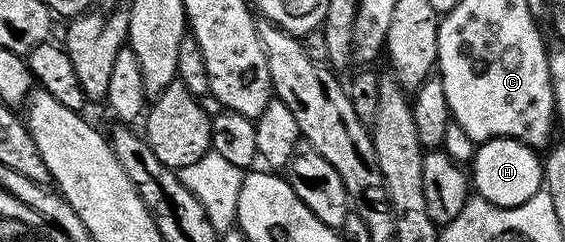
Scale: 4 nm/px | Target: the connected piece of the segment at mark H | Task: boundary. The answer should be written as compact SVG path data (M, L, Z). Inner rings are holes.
M492 138L480 143L473 157L472 189L476 197L487 200L499 208L515 208L519 204L527 204L531 196L542 193L542 161L542 155L534 147L523 144L519 140Z

